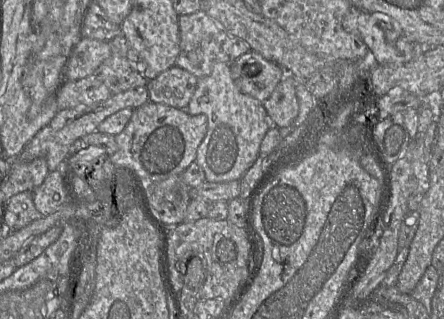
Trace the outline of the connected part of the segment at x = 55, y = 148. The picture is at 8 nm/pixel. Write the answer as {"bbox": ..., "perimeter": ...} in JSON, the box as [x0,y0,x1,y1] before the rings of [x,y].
{"bbox":[17,87,149,171],"perimeter":[[[147,87],[127,90],[122,93],[112,95],[106,101],[90,106],[78,106],[72,109],[58,110],[50,123],[41,129],[23,148],[17,160],[31,161],[36,158],[45,158],[49,171],[65,169],[66,159],[74,148],[75,142],[95,131],[98,126],[112,114],[124,109],[136,109],[149,101]]]}

